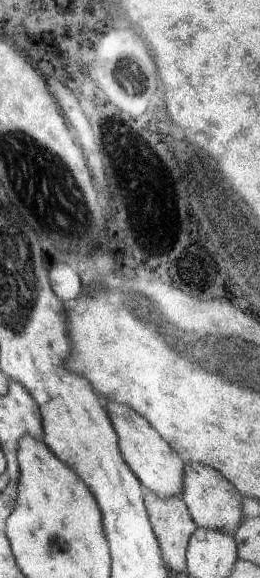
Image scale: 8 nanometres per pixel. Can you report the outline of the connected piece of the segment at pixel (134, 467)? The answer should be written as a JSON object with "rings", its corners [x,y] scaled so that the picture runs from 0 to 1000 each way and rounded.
{"rings":[[[419,692],[400,694],[400,702],[450,747],[462,784],[558,849],[588,849],[619,862],[696,856],[712,801],[665,773],[650,772],[650,766],[558,727],[558,721],[500,702]]]}

